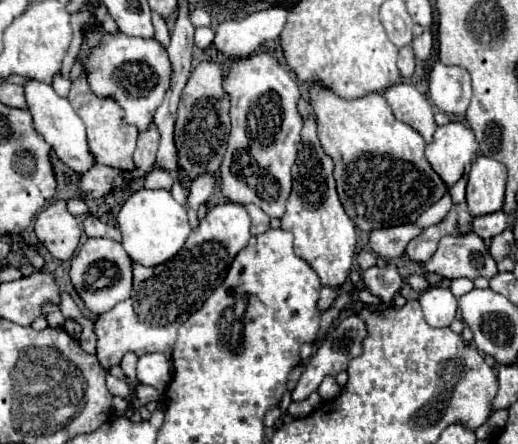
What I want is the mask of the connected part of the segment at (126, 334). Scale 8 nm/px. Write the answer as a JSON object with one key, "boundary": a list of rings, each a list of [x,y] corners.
{"boundary":[[[219,203],[205,219],[201,219],[199,227],[191,231],[183,249],[157,267],[143,267],[133,263],[133,297],[121,301],[111,311],[97,317],[95,333],[97,333],[97,359],[105,371],[109,367],[119,365],[127,351],[137,355],[159,351],[171,357],[177,329],[205,303],[213,289],[217,289],[235,259],[235,255],[247,245],[249,233],[249,215],[239,203]]]}

